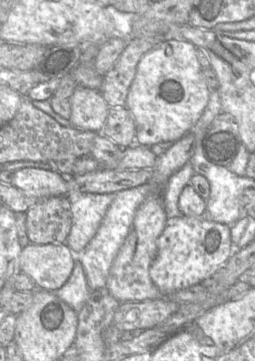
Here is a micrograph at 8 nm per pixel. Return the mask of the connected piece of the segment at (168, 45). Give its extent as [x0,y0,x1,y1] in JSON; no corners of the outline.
[125,40,210,147]

